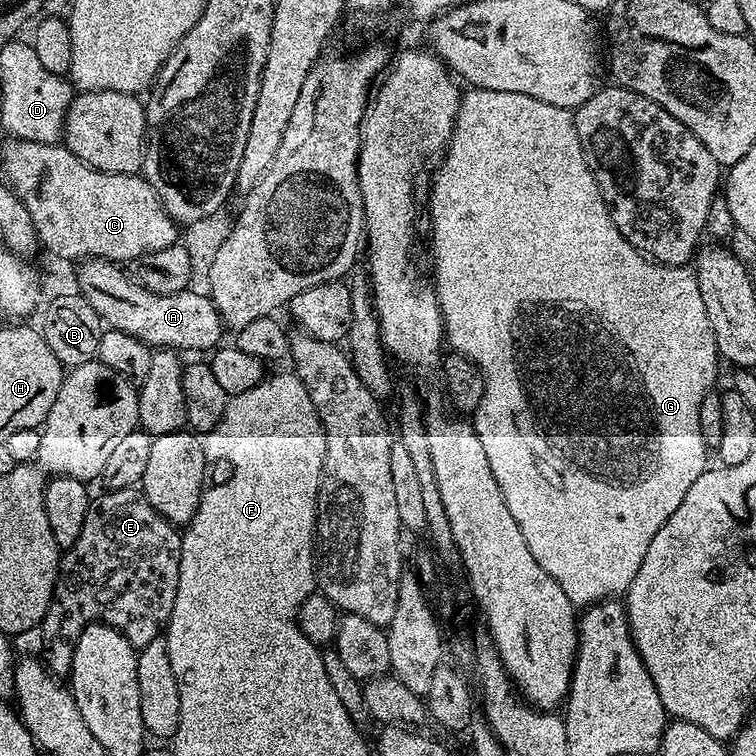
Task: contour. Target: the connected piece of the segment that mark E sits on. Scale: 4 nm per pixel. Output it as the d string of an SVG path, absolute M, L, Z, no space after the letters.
M139 487L114 488L101 491L101 493L101 496L93 495L89 499L88 509L86 510L86 522L82 522L82 534L78 538L78 542L74 542L74 546L67 549L59 557L56 569L56 584L52 587L52 600L48 603L44 619L39 623L42 628L42 634L45 635L44 651L42 653L44 666L57 678L67 677L71 673L72 659L74 658L74 650L76 649L78 638L82 634L82 630L93 622L103 622L123 632L124 636L132 643L133 648L137 650L145 648L150 642L161 639L162 633L168 627L170 614L174 610L174 598L178 594L181 533L178 531L177 525L170 523L162 514L158 514L154 510L154 506L150 506L150 502L145 498L143 491Z

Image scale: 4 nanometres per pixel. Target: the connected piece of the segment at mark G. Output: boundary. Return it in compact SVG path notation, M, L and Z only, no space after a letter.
M483 90L469 91L466 96L466 116L468 112L468 128L458 126L452 132L452 140L448 144L448 150L444 153L435 169L436 177L432 180L432 256L436 259L436 280L434 276L434 287L436 290L436 301L440 303L440 313L444 319L444 339L451 351L470 358L480 367L480 373L484 379L484 397L478 402L474 413L474 427L482 447L486 450L486 458L490 461L490 470L494 470L494 478L502 490L502 498L506 498L506 506L510 506L510 514L514 514L514 522L518 522L518 530L522 530L522 538L526 538L526 546L530 546L530 554L534 554L534 562L562 586L566 598L577 609L583 610L601 600L620 598L627 593L630 582L634 582L634 574L642 566L642 558L646 558L646 550L650 550L650 542L654 534L666 526L666 518L682 506L682 498L686 498L686 490L698 482L698 478L709 467L708 456L710 449L704 445L702 430L698 426L698 406L702 406L702 398L706 398L708 392L713 391L716 380L716 360L718 353L714 334L710 330L710 322L704 319L704 307L702 306L702 290L698 286L698 278L691 267L681 266L675 268L669 264L657 264L651 258L645 258L636 249L622 238L622 234L614 226L612 215L608 213L608 203L600 192L598 182L590 170L590 166L584 157L582 142L576 133L576 121L573 113L566 108L550 106L550 102L538 102L538 98L530 98L530 94L514 94L513 92L486 92Z

